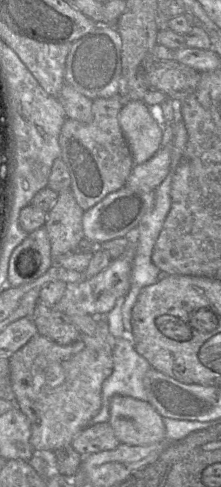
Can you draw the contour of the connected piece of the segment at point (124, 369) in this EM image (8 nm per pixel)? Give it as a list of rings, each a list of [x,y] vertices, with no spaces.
[[[115,338],[113,371],[102,385],[102,405],[90,425],[108,422],[110,401],[115,395],[148,401],[143,379],[151,364],[135,349],[130,338]]]

